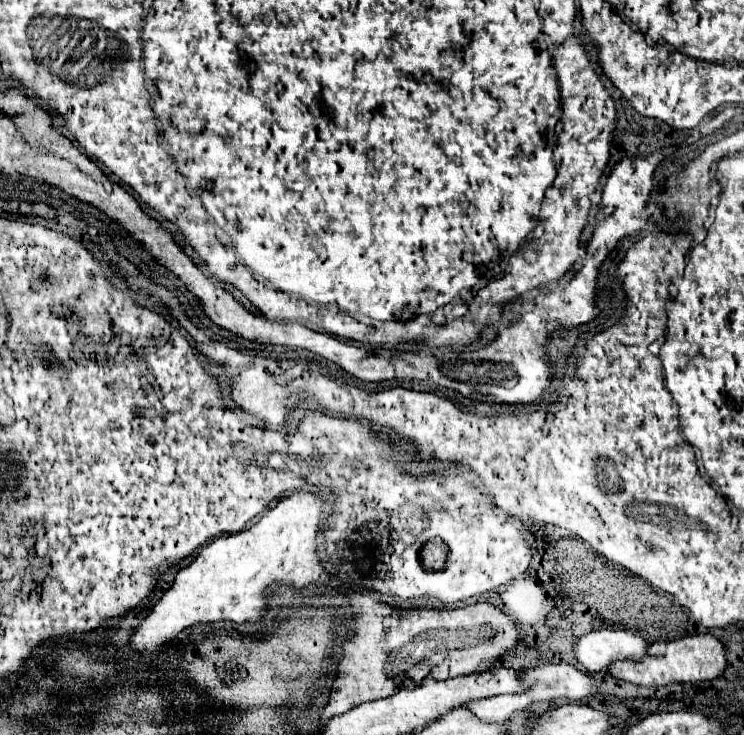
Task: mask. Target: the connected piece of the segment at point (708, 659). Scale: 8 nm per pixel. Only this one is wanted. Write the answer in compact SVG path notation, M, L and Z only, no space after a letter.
M698 634L698 636L686 636L672 642L658 642L648 646L648 658L642 662L632 660L620 660L608 666L610 674L618 680L628 680L632 684L640 686L668 686L676 682L684 684L696 684L696 682L712 682L728 666L728 650L724 644L712 636L712 634Z

